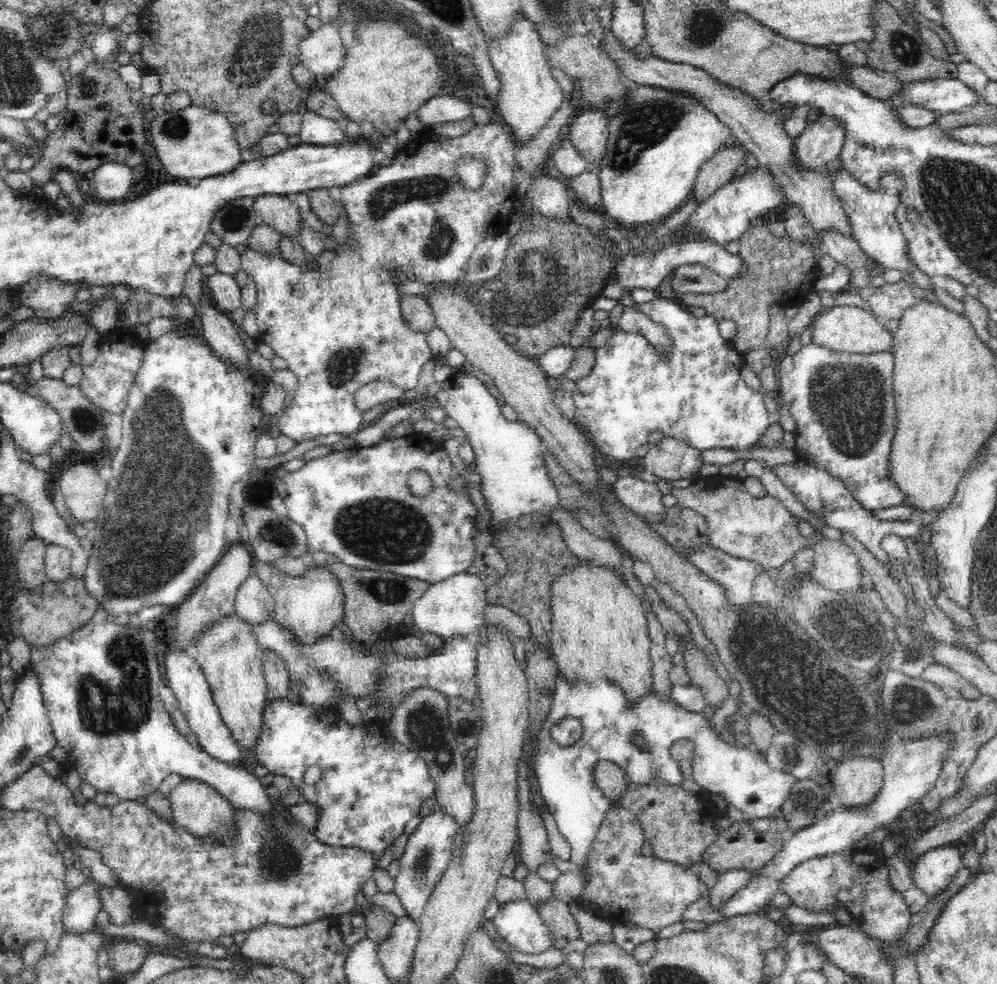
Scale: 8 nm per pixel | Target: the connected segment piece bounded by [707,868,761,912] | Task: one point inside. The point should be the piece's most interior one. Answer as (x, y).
(727, 884)

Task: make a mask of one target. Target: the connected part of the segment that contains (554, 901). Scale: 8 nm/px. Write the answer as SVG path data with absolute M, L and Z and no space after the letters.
M553 896L538 912L540 918L557 936L566 938L568 941L580 936L579 926L566 901Z

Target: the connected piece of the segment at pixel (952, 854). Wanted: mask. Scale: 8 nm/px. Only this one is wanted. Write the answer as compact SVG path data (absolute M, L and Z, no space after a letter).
M954 845L937 846L928 850L911 865L913 886L920 888L932 898L940 894L958 874L962 867L962 854Z

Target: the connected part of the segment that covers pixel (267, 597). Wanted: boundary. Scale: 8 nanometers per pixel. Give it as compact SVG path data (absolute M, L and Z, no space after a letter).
M255 567L242 582L234 602L235 614L250 625L273 620L275 598L261 581Z

